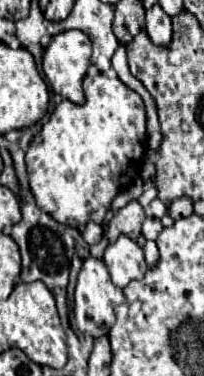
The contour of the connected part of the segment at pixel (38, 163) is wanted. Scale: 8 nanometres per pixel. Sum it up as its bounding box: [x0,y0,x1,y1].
[27,72,147,228]

